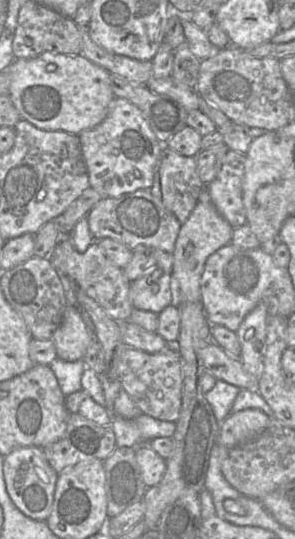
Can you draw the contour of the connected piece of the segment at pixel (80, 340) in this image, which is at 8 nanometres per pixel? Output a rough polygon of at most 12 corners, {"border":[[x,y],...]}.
{"border":[[67,305],[50,339],[57,358],[82,360],[96,341],[80,311]]}

